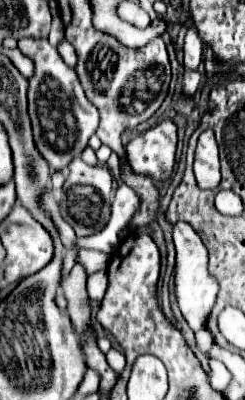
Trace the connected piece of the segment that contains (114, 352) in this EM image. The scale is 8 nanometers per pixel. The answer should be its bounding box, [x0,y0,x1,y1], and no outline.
[106,349,126,373]

